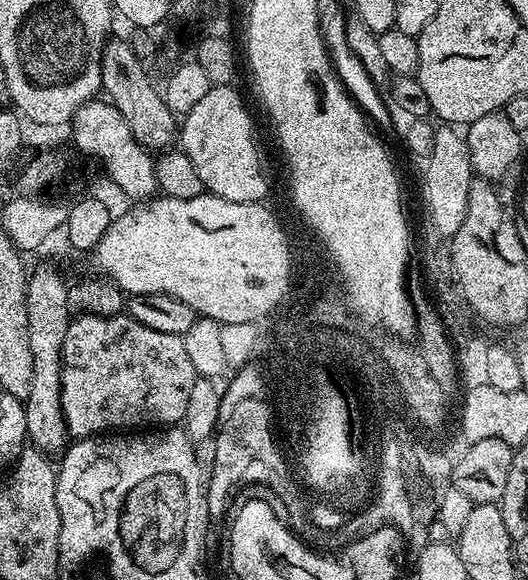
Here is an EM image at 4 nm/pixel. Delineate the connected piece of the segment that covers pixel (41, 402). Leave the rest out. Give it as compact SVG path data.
M40 264L31 269L26 290L26 322L30 326L30 354L34 357L34 382L31 383L30 394L23 401L24 417L28 427L28 440L31 447L45 454L63 453L70 443L66 418L62 414L62 368L64 366L64 343L70 313L68 310L69 281L60 277L60 272L52 264Z

